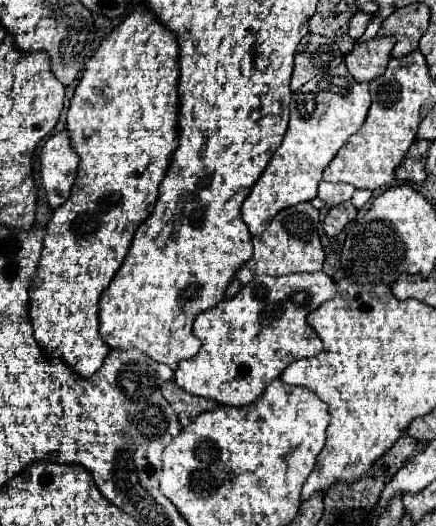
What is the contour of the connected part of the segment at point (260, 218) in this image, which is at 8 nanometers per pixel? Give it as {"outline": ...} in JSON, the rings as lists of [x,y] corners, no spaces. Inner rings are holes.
{"outline":[[[344,64],[330,72],[314,76],[310,82],[292,94],[290,124],[280,148],[274,152],[266,170],[254,184],[250,196],[242,204],[242,220],[252,236],[262,234],[270,220],[284,208],[310,202],[318,194],[318,182],[324,168],[332,162],[344,142],[360,130],[370,108],[368,82],[356,82]]]}

